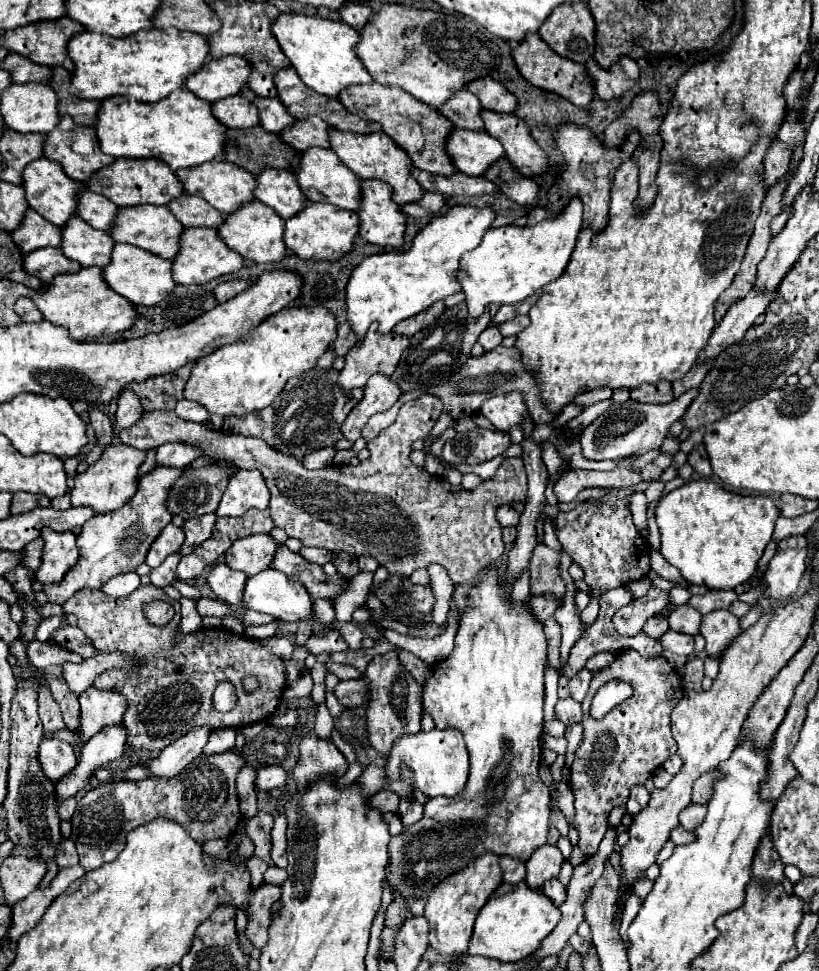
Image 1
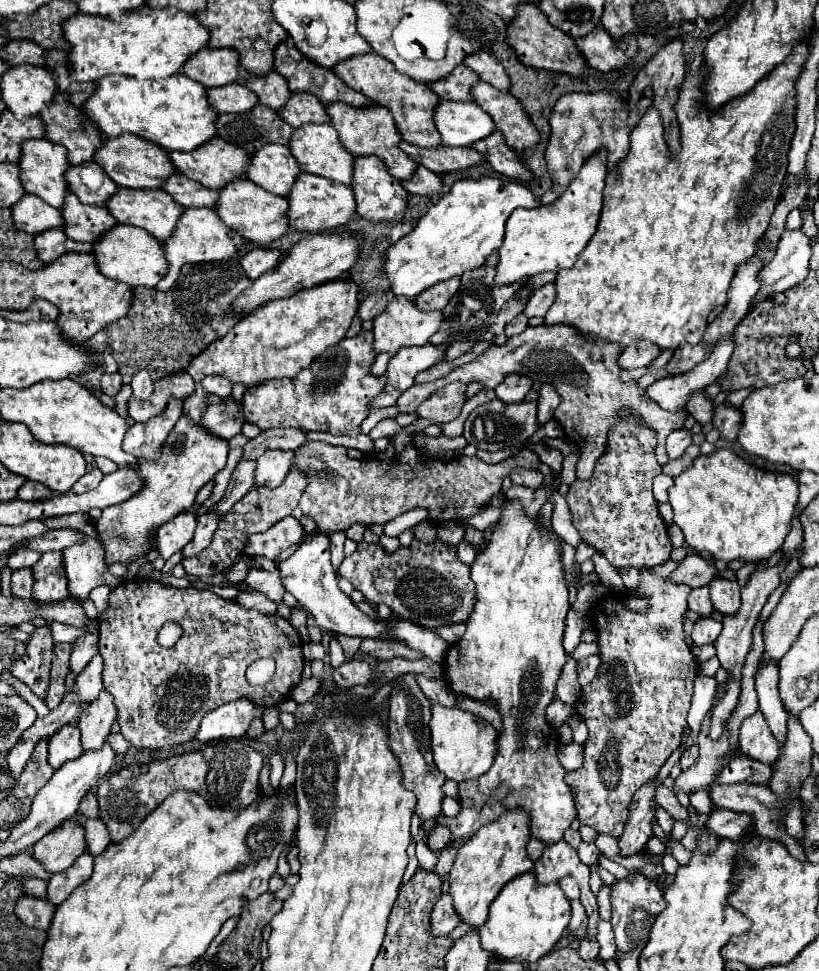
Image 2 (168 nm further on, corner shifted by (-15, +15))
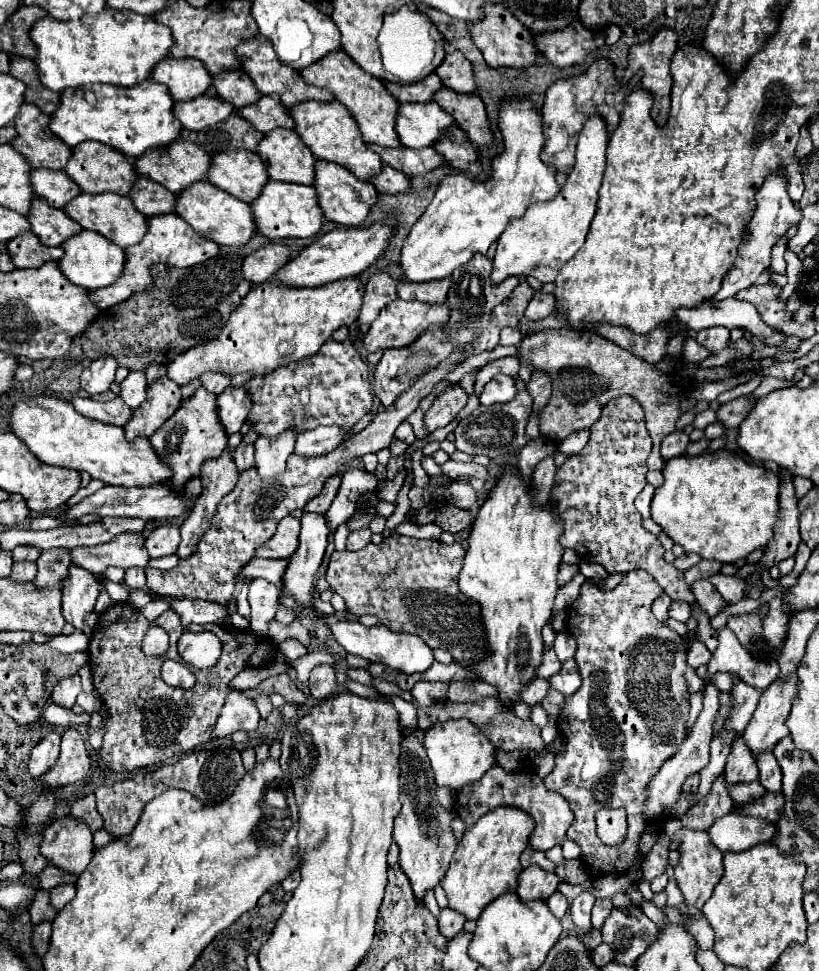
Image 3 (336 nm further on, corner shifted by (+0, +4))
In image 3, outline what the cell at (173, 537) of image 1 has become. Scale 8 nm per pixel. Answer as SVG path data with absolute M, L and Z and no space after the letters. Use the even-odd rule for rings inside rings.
M160 524L146 540L144 548L148 550L150 558L162 558L176 554L176 548L180 544L180 530L174 524Z

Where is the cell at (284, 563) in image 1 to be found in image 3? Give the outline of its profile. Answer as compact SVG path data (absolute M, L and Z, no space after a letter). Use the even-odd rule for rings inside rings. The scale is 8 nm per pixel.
M390 536L380 546L368 544L358 552L344 550L333 552L326 570L326 580L330 590L340 594L346 602L346 608L354 616L372 614L390 628L392 632L408 632L418 634L430 648L448 650L454 660L470 660L470 658L484 658L484 626L480 624L480 606L458 590L458 572L462 568L464 548L460 544L442 544L440 540L418 540L408 536Z

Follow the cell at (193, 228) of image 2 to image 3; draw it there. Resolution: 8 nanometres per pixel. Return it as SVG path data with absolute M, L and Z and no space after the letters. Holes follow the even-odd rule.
M176 214L154 216L154 218L148 218L148 222L150 222L150 228L148 228L148 234L144 236L144 240L136 246L126 248L126 266L124 266L124 274L120 276L120 280L116 280L108 288L100 288L100 290L90 292L92 302L100 310L106 310L114 304L120 304L120 300L126 300L132 292L150 290L152 288L152 266L154 264L168 264L168 266L176 266L176 268L188 268L188 266L196 266L204 260L210 260L212 256L218 256L218 252L220 252L220 246L216 242L198 236L192 230L192 226Z

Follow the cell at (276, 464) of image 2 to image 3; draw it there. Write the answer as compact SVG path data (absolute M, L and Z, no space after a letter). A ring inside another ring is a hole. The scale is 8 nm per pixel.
M286 430L278 438L264 438L260 436L254 442L254 458L256 458L256 472L262 480L278 476L286 468L286 458L294 450L294 440L296 432Z

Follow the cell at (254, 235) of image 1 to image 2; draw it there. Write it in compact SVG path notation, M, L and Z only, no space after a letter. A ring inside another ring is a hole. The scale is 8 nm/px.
M237 177L235 181L231 181L229 185L225 185L219 191L215 211L217 211L219 219L227 227L231 227L233 231L241 233L243 239L253 241L253 243L261 243L261 245L267 245L271 241L281 239L289 227L287 225L287 201L285 201L285 197L273 195L245 177Z

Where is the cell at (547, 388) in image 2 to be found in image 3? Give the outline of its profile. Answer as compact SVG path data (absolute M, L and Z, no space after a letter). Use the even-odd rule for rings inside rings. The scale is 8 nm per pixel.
M536 370L536 372L532 372L532 378L526 384L526 388L534 400L534 406L532 406L534 412L532 414L540 414L550 400L550 378L544 372Z

